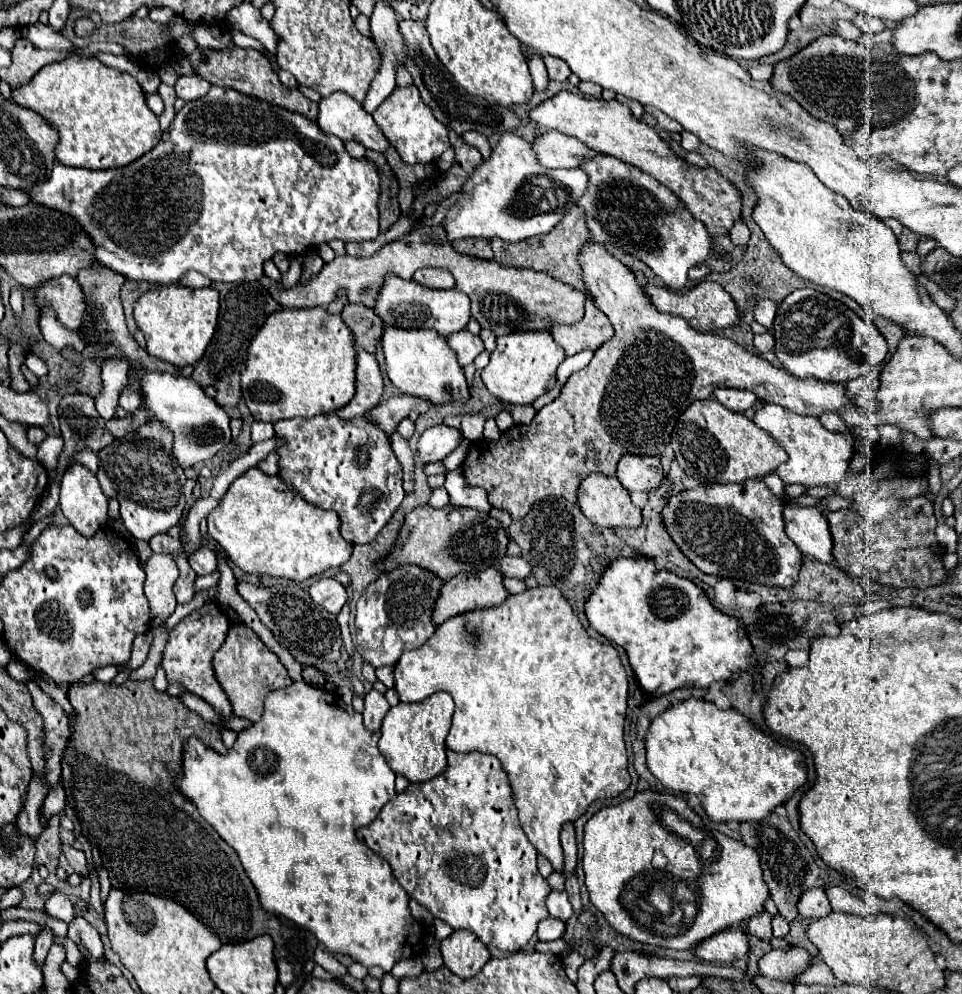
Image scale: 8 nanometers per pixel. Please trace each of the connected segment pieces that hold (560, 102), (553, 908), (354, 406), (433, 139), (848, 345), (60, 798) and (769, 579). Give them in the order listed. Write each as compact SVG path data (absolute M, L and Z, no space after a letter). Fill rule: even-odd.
M560 91L552 99L534 107L530 111L530 117L540 129L554 129L564 135L572 135L592 151L618 157L652 175L680 199L680 203L692 213L692 217L698 217L698 221L706 225L712 237L728 235L732 225L742 219L742 197L724 175L720 175L712 167L700 169L686 163L670 149L668 141L664 141L654 127L646 125L642 119L636 119L628 105L616 99L584 99L580 95Z
M552 891L548 895L548 911L550 911L550 917L554 919L560 919L560 921L568 921L572 917L572 905L568 901L568 895L566 891L558 893L558 891Z
M356 349L356 359L358 359L358 369L356 369L356 395L354 399L336 411L336 415L344 419L352 417L364 417L370 409L374 409L380 403L382 391L384 391L384 381L382 373L378 367L378 361L374 355L366 353L364 349Z
M414 85L396 87L394 93L390 97L386 97L386 101L372 113L372 117L380 125L380 129L388 137L388 141L392 141L392 147L398 149L398 155L402 157L402 161L406 161L410 165L432 163L450 147L448 125L440 123L434 117L432 109L428 109L428 105L424 105L424 101Z
M796 289L778 307L774 319L774 353L788 373L798 379L814 377L826 383L848 383L880 367L888 353L876 325L858 317L844 303L812 289Z
M60 781L60 785L56 785L56 789L48 791L44 807L42 807L42 817L46 817L46 823L48 823L50 817L62 809L64 809L64 789L62 789L62 781Z
M762 481L682 491L670 497L662 517L680 551L704 573L768 587L792 587L798 581L802 553L784 533L780 499ZM712 489L716 489L716 505Z

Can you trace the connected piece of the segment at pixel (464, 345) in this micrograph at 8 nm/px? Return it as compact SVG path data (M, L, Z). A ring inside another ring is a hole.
M466 329L452 333L452 335L446 339L446 343L448 343L448 347L452 347L452 351L456 353L458 363L460 363L462 367L470 365L470 363L474 361L474 357L484 351L482 339L480 339L478 335L468 333Z

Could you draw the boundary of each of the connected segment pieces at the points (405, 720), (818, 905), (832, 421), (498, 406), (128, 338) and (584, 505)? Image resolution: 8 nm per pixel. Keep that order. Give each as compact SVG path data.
M444 691L430 695L428 699L424 699L420 703L398 703L396 707L392 707L386 713L382 727L380 727L378 749L396 775L406 777L410 783L420 783L420 781L428 781L428 779L440 775L446 769L446 743L444 741L446 741L446 735L452 725L452 713L454 713L454 701Z
M820 887L804 891L798 901L798 913L806 919L820 919L820 917L826 917L830 911L832 909L830 909L828 895Z
M822 413L820 415L820 423L828 429L828 431L834 431L834 433L850 433L850 427L836 415L836 413Z
M498 401L498 403L494 403L492 407L486 407L484 411L474 413L474 415L448 415L448 417L444 419L444 423L448 423L450 427L460 429L466 439L476 441L476 439L482 437L484 421L486 421L488 417L496 417L496 415L502 411L502 407L506 407L506 405L508 405L508 403Z
M92 265L88 269L80 269L76 281L80 283L86 301L88 301L88 309L86 309L86 317L84 323L80 327L80 333L86 341L86 349L82 353L76 353L72 347L66 347L62 351L62 355L70 361L74 361L76 365L80 365L84 359L100 359L106 361L108 357L128 357L128 361L142 361L144 363L144 371L164 371L164 361L148 355L148 351L144 347L140 347L134 337L128 333L126 323L124 323L124 311L120 305L120 287L126 281L120 273L112 273L112 269L104 267L104 265Z
M588 475L578 489L582 513L598 527L640 527L640 507L630 501L628 491L616 477Z

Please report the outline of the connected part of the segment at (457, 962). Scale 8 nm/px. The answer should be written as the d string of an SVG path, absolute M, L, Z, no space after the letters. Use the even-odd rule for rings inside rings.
M454 931L440 945L444 965L458 977L476 975L490 959L488 947L472 931Z

